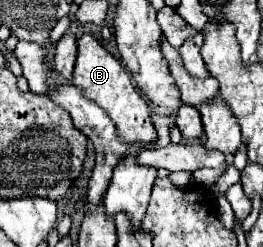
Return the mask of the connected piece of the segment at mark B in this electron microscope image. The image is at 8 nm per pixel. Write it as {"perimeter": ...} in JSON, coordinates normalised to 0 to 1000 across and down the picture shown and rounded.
{"perimeter":[[[319,138],[297,162],[297,235],[289,235],[289,267],[281,267],[281,316],[274,340],[297,348],[327,397],[357,405],[426,486],[426,502],[441,510],[449,551],[471,575],[578,575],[578,559],[593,551],[593,526],[563,478],[563,421],[548,413],[548,397],[532,397],[525,364],[510,356],[487,283],[464,267],[464,251],[449,235],[433,235],[380,170],[357,138]]]}

